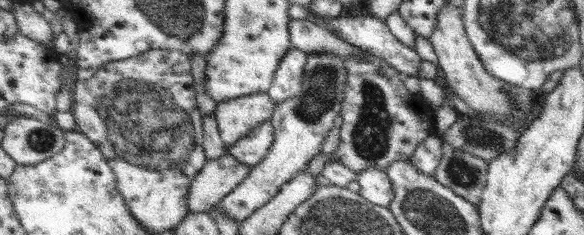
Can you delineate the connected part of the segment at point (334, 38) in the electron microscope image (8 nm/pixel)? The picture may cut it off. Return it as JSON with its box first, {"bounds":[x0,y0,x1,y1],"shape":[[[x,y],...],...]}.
{"bounds":[291,18,367,58],"shape":[[[291,18],[291,41],[294,47],[299,48],[310,56],[312,53],[332,53],[342,58],[357,58],[367,54],[365,50],[350,44],[336,33],[320,27],[310,20],[296,20]]]}

